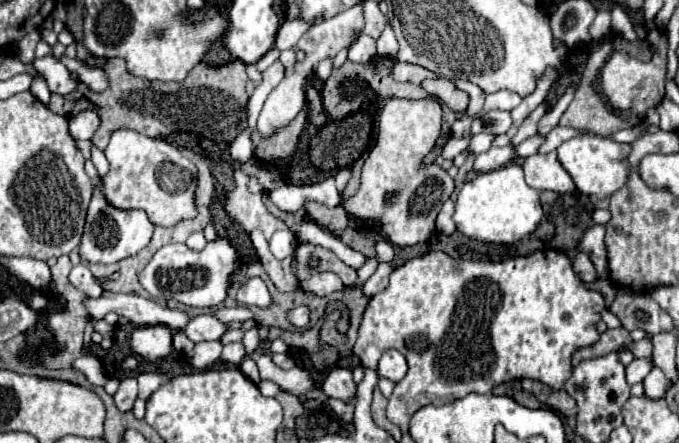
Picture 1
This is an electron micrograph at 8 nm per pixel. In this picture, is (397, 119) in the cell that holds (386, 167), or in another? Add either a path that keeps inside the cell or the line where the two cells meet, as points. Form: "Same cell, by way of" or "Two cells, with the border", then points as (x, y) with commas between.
Same cell, by way of (388, 143)

